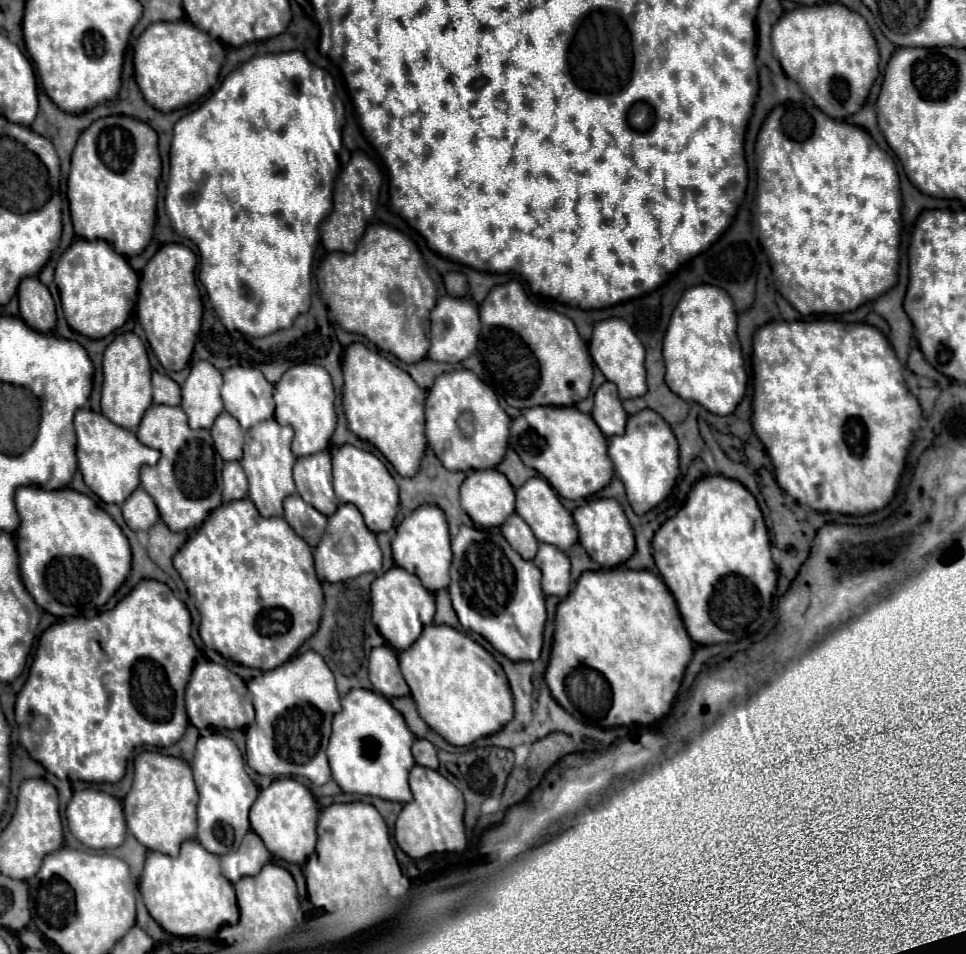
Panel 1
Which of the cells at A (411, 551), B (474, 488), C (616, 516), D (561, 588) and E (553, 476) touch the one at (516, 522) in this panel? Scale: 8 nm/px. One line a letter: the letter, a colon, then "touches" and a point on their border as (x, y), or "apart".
A: apart
B: touches (504, 521)
C: apart
D: touches (537, 551)
E: apart

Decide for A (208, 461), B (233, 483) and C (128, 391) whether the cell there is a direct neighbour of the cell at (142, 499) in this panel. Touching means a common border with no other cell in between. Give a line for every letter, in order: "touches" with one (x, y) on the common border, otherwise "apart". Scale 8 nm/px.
A: touches (152, 498)
B: apart
C: apart

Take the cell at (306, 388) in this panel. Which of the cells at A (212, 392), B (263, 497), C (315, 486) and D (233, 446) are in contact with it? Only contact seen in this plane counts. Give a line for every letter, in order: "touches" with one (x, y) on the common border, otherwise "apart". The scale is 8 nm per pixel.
A: apart
B: touches (293, 436)
C: touches (313, 453)
D: apart

